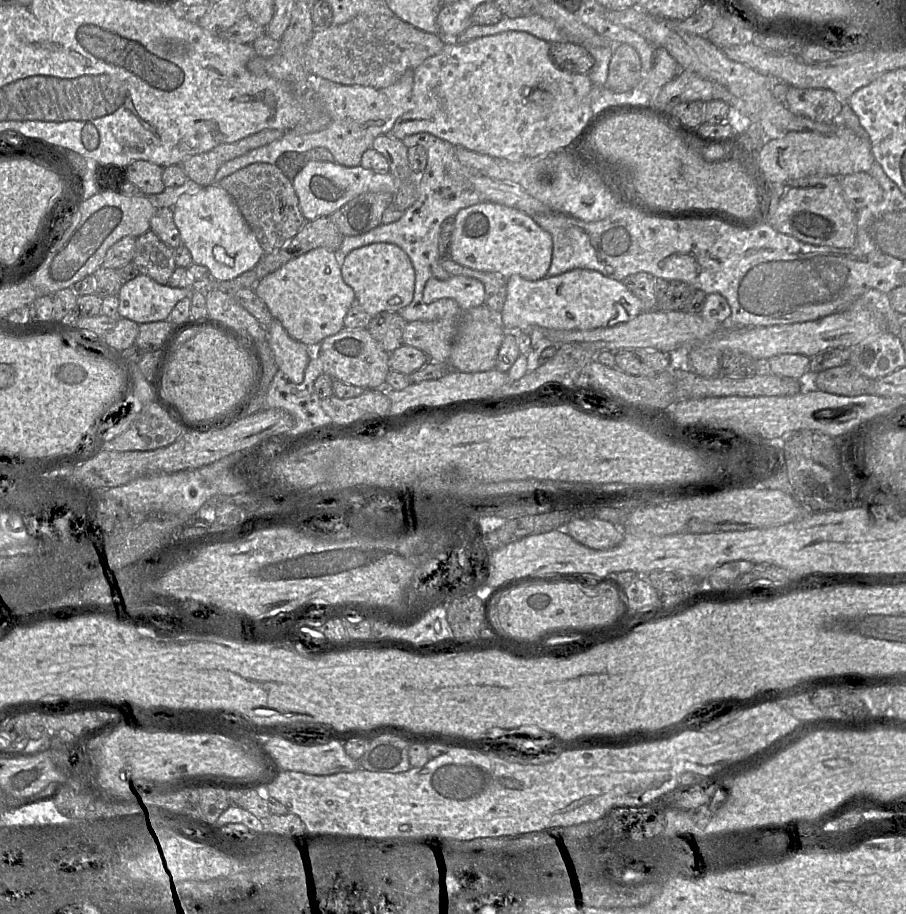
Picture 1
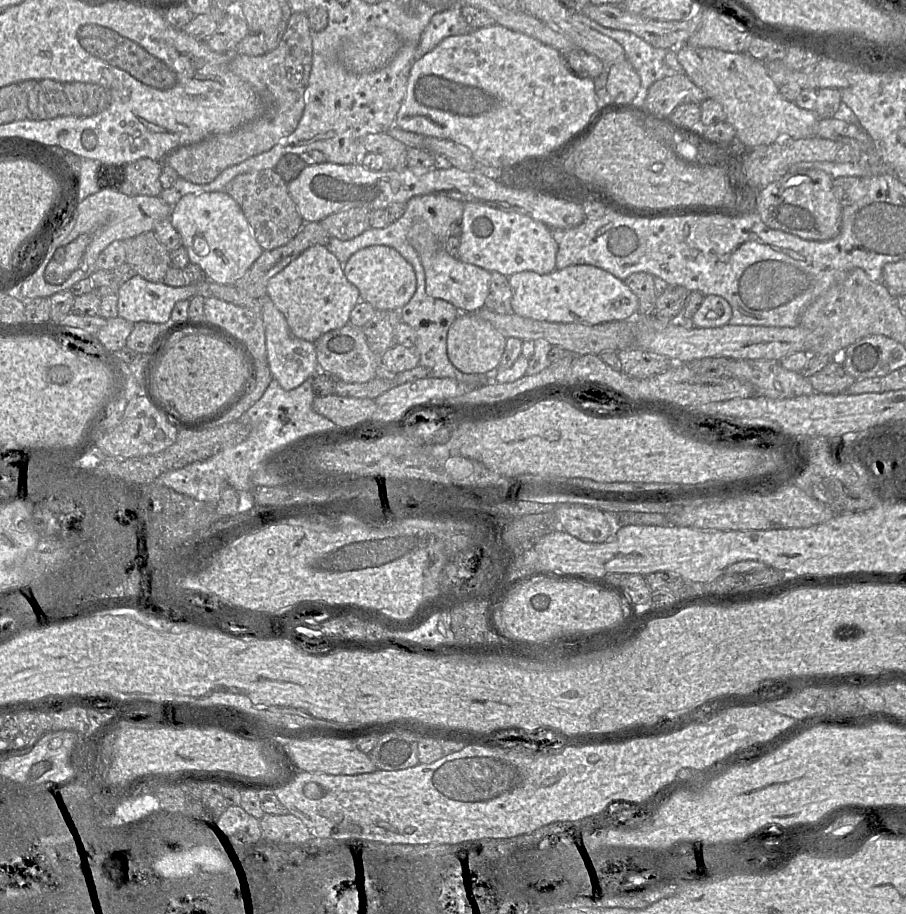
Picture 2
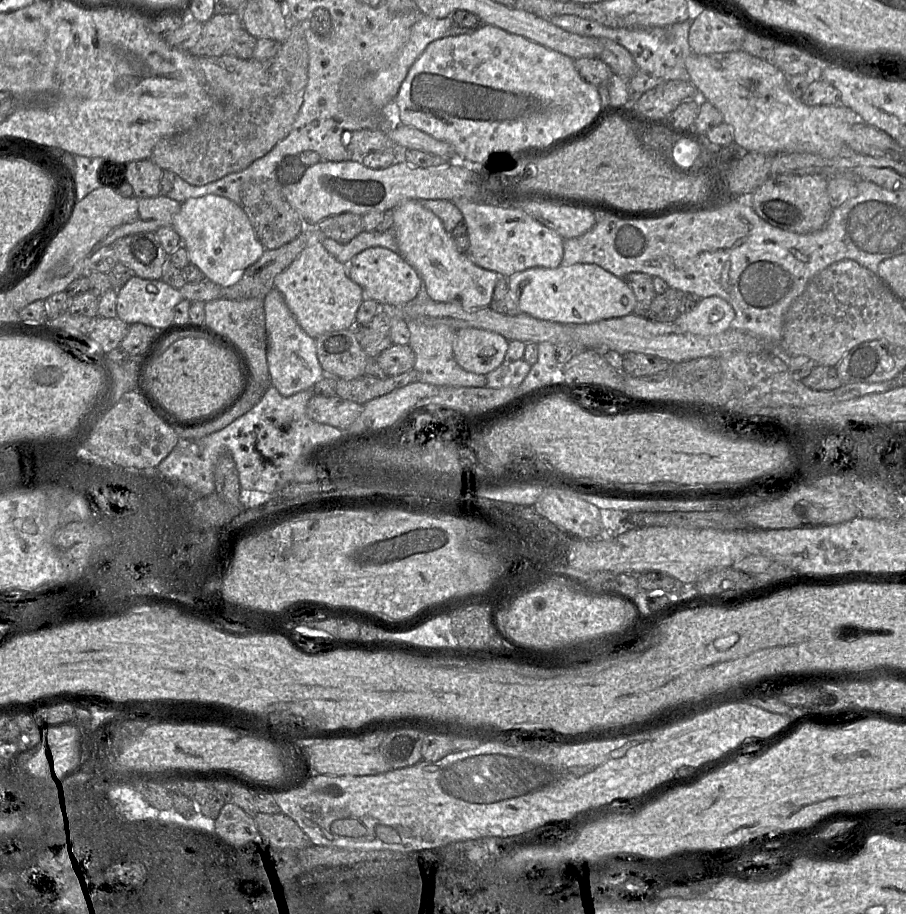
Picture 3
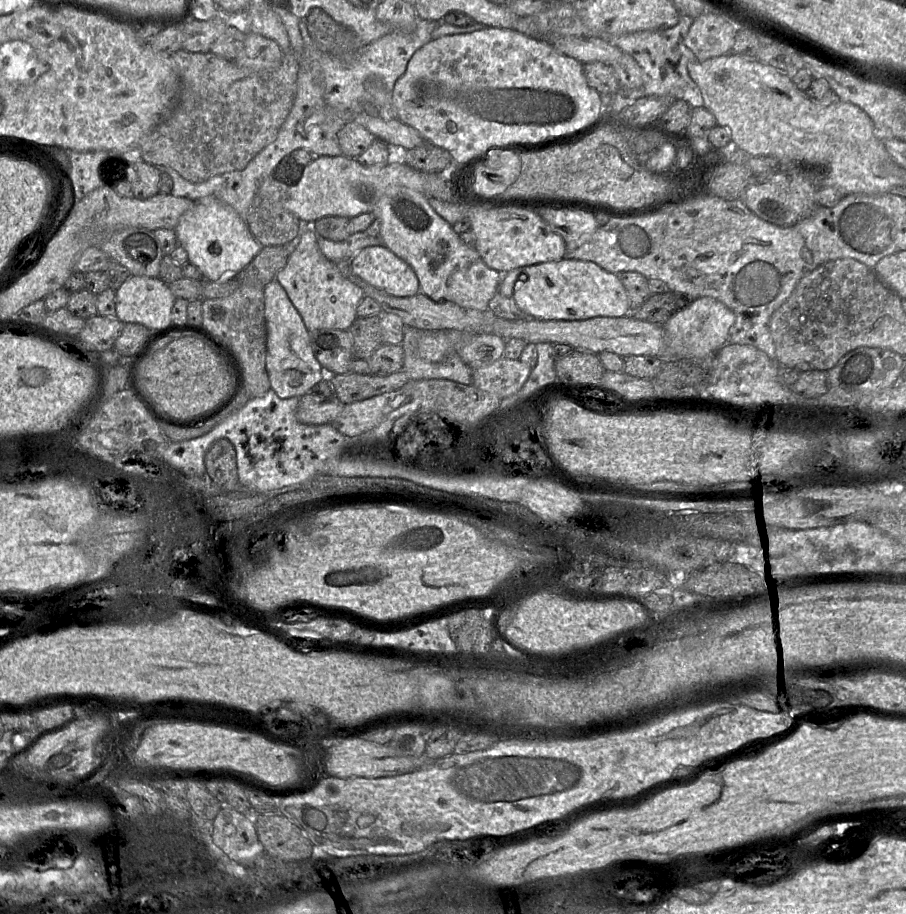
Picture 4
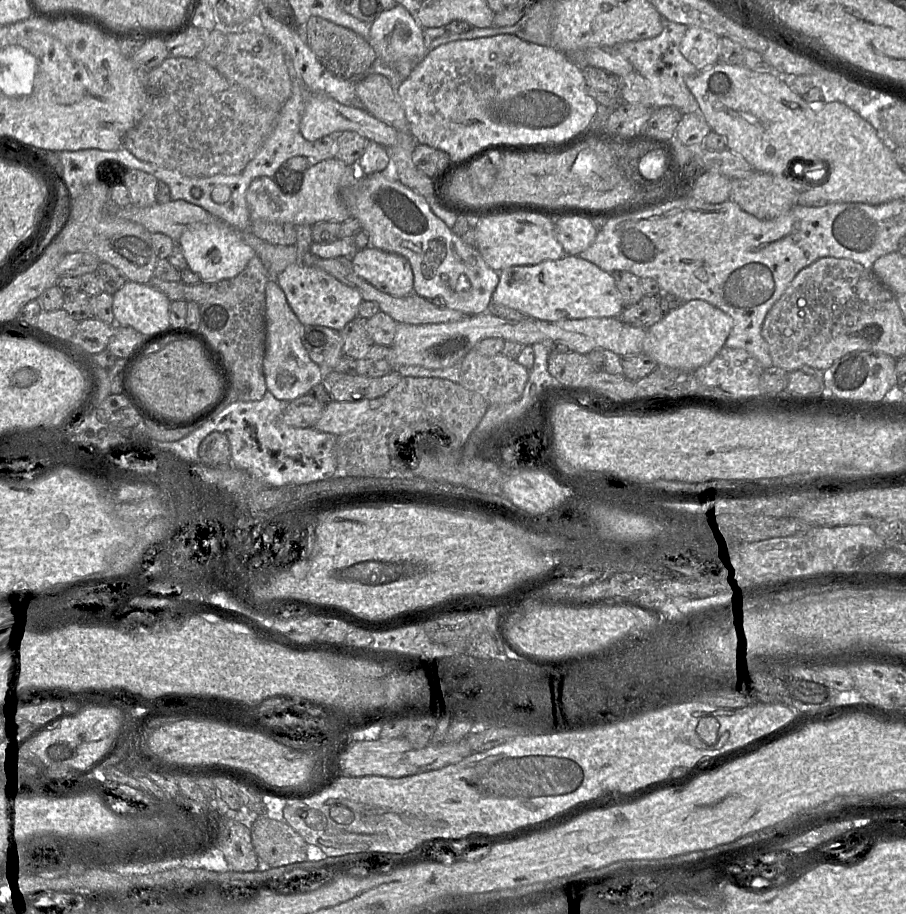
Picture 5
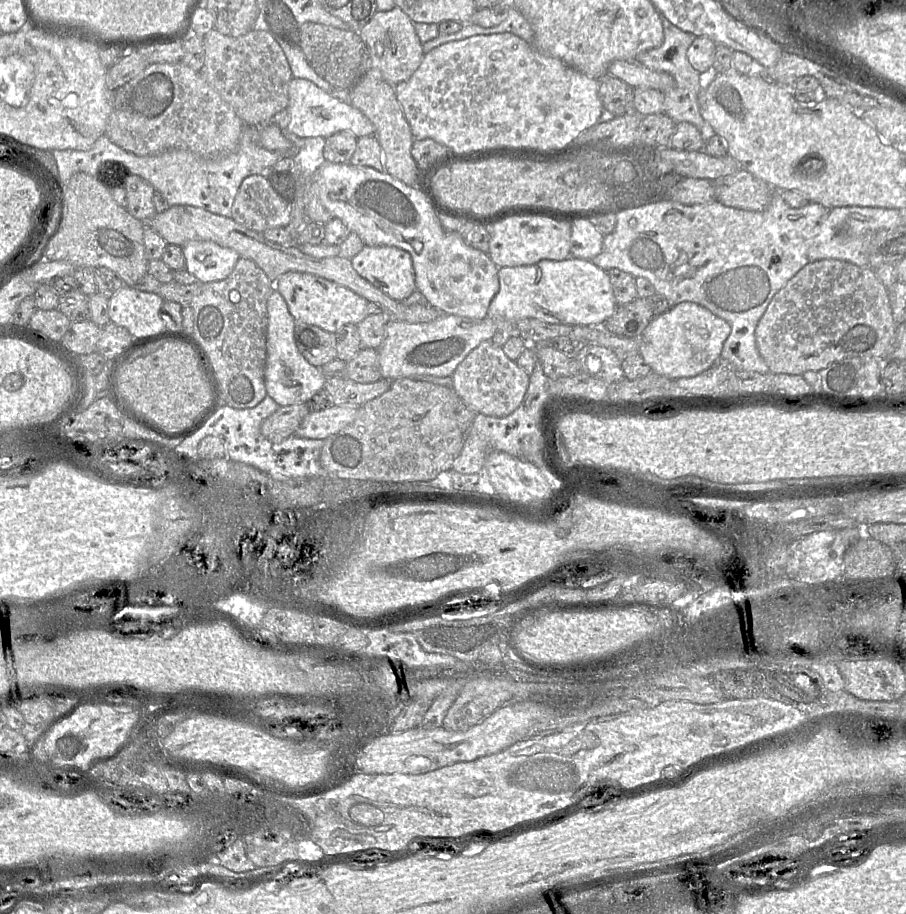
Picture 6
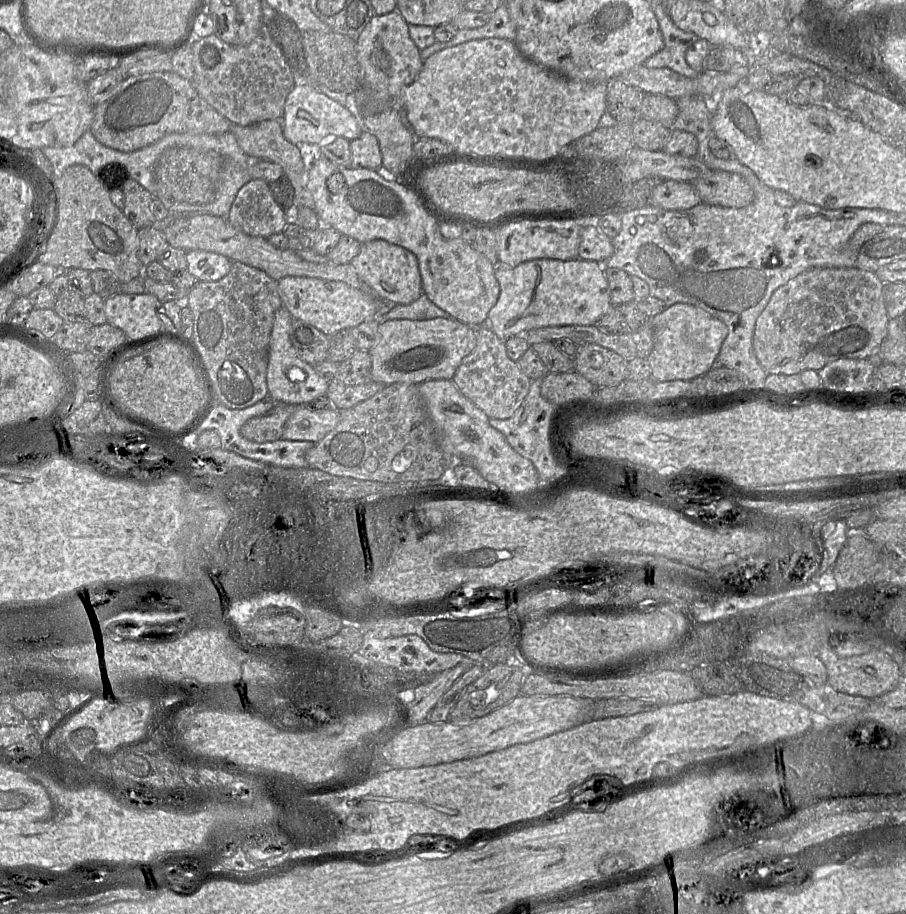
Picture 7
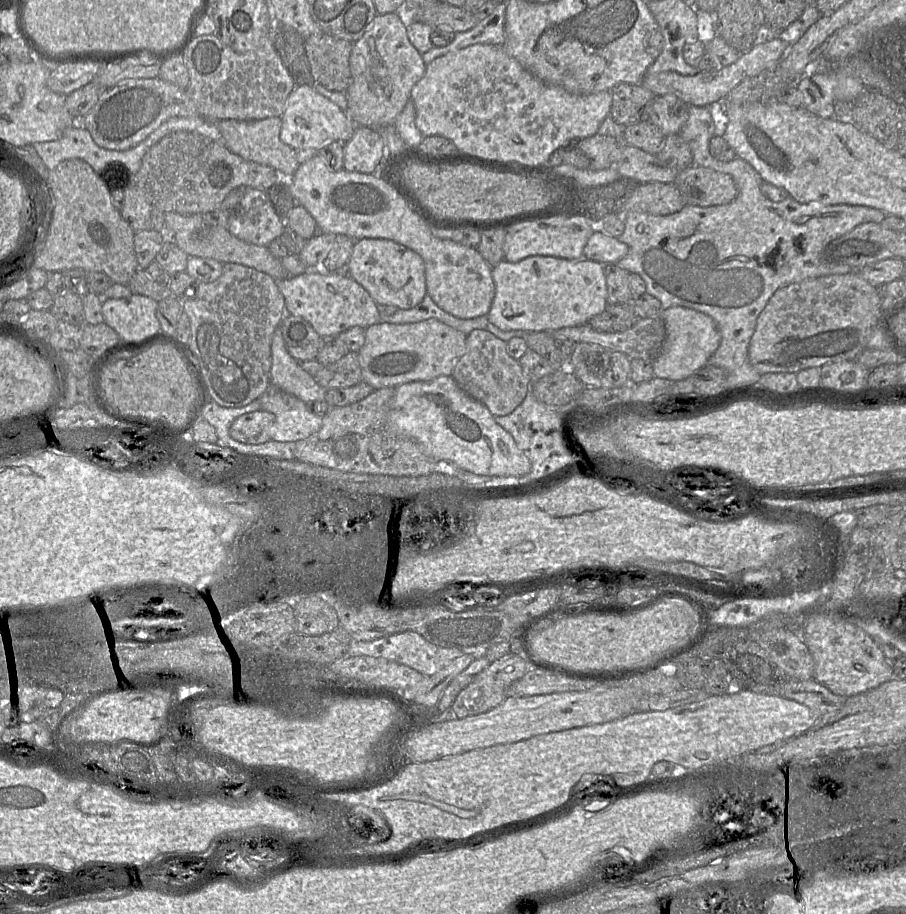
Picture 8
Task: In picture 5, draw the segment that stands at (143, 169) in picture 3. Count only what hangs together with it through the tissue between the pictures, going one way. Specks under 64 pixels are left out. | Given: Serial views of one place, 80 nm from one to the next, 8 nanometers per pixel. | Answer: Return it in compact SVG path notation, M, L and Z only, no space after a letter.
M121 169L117 179L127 187L131 205L147 207L156 203L158 180L155 176L138 169Z

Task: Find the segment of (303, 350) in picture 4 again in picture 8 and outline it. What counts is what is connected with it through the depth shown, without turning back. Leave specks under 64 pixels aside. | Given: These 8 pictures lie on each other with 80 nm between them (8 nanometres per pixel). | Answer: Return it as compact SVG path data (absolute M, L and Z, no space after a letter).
M280 326L271 341L270 384L308 403L325 400L328 389L320 386L287 351Z

